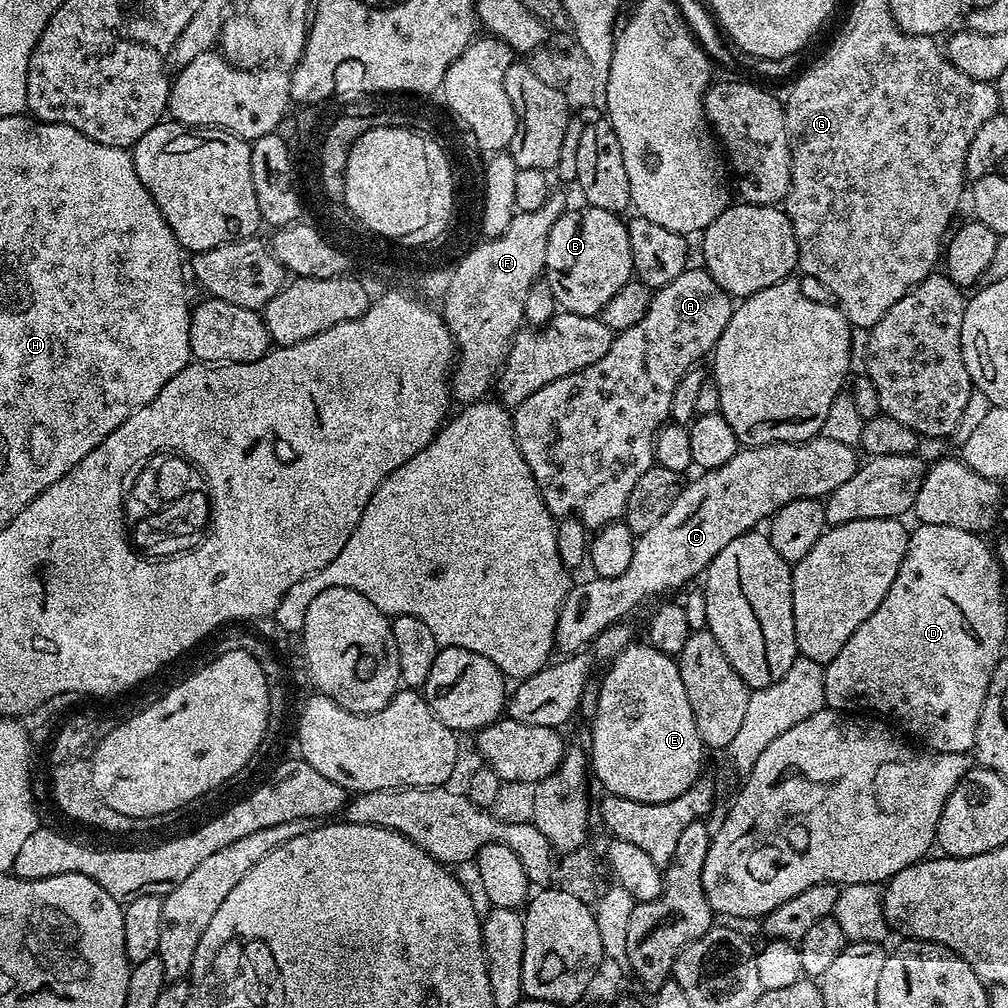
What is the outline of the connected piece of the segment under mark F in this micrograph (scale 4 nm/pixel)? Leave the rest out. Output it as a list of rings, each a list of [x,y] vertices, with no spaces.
[[[553,191],[542,210],[517,212],[504,233],[481,239],[481,244],[470,247],[451,269],[445,290],[448,308],[442,315],[458,353],[450,376],[450,392],[457,405],[474,404],[491,393],[488,391],[500,367],[505,367],[512,341],[525,323],[526,293],[544,271],[550,230],[565,210],[563,194]]]

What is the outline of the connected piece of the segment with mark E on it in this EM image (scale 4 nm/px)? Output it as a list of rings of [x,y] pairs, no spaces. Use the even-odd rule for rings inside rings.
[[[633,642],[623,648],[618,655],[612,657],[607,665],[608,673],[603,674],[600,681],[601,693],[598,694],[597,716],[590,722],[592,728],[592,752],[590,748],[590,768],[600,779],[600,784],[605,793],[630,798],[634,802],[670,802],[670,798],[678,798],[701,775],[700,763],[704,760],[706,749],[704,743],[698,738],[698,726],[694,726],[694,710],[690,710],[690,698],[686,698],[686,686],[682,686],[682,674],[679,663],[673,657],[662,654],[662,650],[654,650],[647,642]]]

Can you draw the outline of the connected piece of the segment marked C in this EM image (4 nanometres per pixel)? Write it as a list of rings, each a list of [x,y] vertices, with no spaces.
[[[821,434],[811,436],[801,444],[763,444],[757,448],[744,446],[737,450],[730,462],[701,471],[697,480],[692,480],[689,484],[687,481],[681,487],[670,510],[666,510],[666,514],[662,514],[662,518],[658,518],[658,522],[650,526],[646,534],[636,537],[634,558],[630,558],[630,566],[626,566],[625,573],[618,578],[596,576],[592,580],[584,580],[581,584],[573,583],[569,587],[562,602],[562,610],[558,614],[556,648],[564,654],[575,654],[587,649],[598,634],[623,621],[627,612],[634,611],[636,604],[651,596],[660,596],[663,592],[691,585],[695,581],[692,579],[696,575],[697,579],[707,569],[708,563],[719,554],[722,546],[730,546],[734,538],[753,531],[760,523],[763,525],[782,506],[786,506],[786,502],[794,502],[798,498],[827,498],[856,472],[856,456],[858,457],[858,452],[853,445],[834,442],[834,438],[826,438]]]

